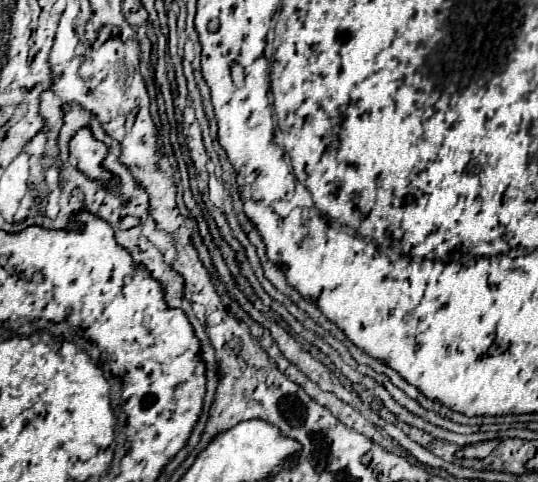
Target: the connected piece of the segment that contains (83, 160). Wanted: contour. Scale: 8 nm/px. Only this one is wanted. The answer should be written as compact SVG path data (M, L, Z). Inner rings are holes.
M88 128L78 130L74 134L72 142L70 142L70 156L78 160L78 168L86 176L90 176L94 180L102 180L104 184L108 184L109 188L117 184L117 178L100 166L100 162L106 156L106 152L108 152L108 148L102 142L94 140Z

